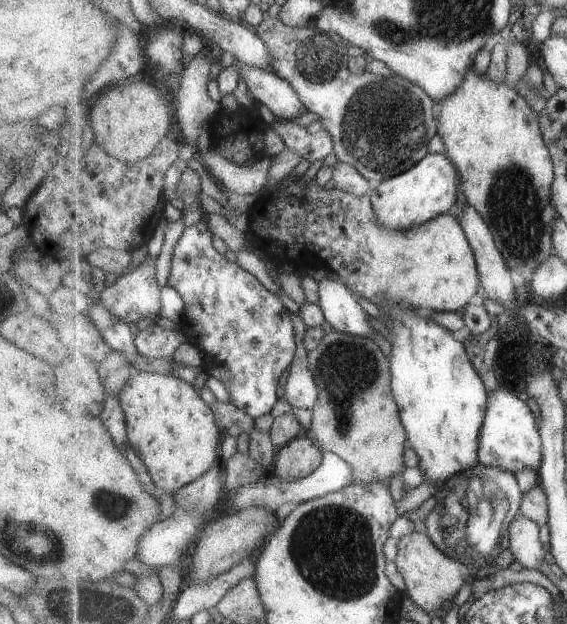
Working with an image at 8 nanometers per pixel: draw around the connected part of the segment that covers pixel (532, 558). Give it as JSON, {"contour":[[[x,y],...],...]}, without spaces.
{"contour":[[[521,515],[509,524],[508,548],[523,568],[539,571],[538,568],[544,561],[548,547],[545,546],[546,537],[541,534],[541,529],[533,519]]]}

